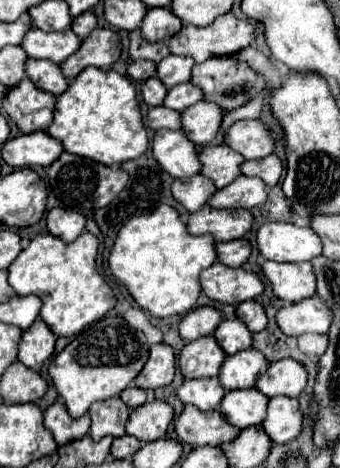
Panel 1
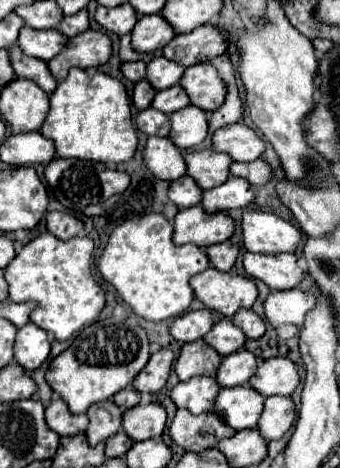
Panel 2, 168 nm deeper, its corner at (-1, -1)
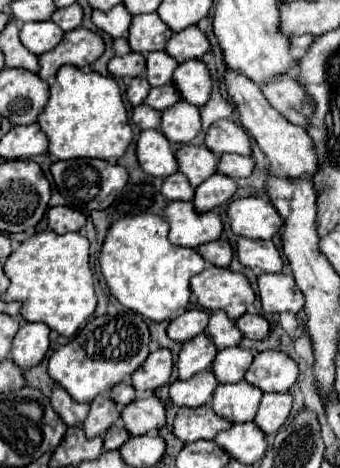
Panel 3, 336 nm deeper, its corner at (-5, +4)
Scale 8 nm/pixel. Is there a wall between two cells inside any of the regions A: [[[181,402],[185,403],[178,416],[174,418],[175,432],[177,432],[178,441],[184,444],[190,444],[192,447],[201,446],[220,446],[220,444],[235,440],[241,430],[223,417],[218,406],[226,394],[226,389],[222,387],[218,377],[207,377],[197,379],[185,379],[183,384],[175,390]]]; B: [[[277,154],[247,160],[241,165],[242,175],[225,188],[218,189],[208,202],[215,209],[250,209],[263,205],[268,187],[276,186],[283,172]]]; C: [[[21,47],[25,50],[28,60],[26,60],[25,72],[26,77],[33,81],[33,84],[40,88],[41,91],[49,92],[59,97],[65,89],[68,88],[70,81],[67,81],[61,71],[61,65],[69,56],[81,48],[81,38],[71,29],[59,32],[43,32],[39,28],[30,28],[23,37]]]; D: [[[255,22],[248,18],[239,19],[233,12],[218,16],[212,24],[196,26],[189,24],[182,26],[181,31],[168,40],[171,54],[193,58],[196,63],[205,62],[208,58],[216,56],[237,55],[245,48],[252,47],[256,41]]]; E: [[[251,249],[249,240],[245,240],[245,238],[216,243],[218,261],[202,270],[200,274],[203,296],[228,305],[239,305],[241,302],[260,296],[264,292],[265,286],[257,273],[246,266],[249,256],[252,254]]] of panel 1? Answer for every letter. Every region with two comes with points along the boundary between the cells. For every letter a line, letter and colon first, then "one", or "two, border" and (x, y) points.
A: two, border (185, 405), (192, 404), (203, 410), (217, 409)
B: two, border (241, 175), (259, 177), (268, 186)
C: two, border (28, 58), (49, 59), (59, 65)
D: one
E: two, border (217, 261), (231, 267), (242, 264), (245, 266)

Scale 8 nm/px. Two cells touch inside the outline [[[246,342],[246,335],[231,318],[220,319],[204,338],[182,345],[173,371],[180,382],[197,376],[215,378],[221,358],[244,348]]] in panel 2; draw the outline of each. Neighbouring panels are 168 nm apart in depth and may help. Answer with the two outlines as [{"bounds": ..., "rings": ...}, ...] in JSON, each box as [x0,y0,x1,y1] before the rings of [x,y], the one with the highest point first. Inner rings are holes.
[{"bounds":[203,318,247,358],"rings":[[[231,318],[220,319],[203,339],[220,354],[221,358],[244,348],[247,342],[246,335],[232,323]]]},{"bounds":[173,339,221,382],"rings":[[[205,339],[183,344],[181,348],[182,352],[173,364],[173,371],[178,375],[180,382],[197,376],[215,378],[221,356],[213,347],[206,344]]]}]

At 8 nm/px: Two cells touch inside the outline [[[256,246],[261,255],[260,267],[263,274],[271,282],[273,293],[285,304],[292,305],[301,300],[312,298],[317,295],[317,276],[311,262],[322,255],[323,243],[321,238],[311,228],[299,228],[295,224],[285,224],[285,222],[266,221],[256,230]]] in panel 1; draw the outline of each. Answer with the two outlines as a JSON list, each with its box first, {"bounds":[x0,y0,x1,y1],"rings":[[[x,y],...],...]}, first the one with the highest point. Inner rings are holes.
[{"bounds":[256,221,322,263],"rings":[[[266,221],[256,230],[261,258],[281,263],[309,262],[322,255],[321,238],[311,228]]]},{"bounds":[260,260,317,305],"rings":[[[260,260],[263,274],[271,282],[273,293],[292,305],[317,295],[317,276],[309,262],[281,263]]]}]

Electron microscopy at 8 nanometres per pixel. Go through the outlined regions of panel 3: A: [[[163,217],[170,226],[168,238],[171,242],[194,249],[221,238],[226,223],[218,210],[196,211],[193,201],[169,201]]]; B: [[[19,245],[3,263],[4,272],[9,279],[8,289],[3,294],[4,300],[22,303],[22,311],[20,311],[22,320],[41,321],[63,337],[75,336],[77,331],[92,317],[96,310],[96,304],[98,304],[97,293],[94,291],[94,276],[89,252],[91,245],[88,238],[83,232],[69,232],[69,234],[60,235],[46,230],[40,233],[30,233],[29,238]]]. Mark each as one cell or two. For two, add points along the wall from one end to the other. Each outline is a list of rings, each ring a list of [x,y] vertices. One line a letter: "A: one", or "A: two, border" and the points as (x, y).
A: one
B: one

